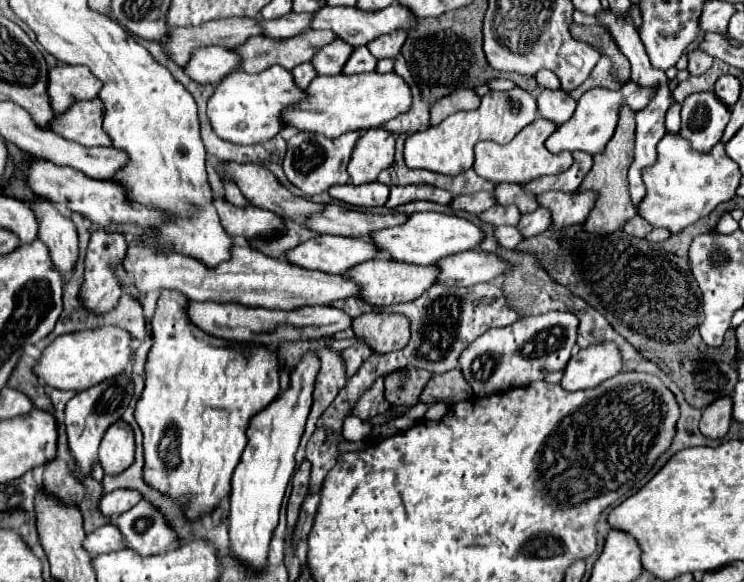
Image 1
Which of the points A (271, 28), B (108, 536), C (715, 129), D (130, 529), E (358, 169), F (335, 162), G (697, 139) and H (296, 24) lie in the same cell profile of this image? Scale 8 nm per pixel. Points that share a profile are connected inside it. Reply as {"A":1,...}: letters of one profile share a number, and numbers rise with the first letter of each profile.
{"A":1,"B":2,"C":3,"D":4,"E":5,"F":6,"G":3,"H":1}

